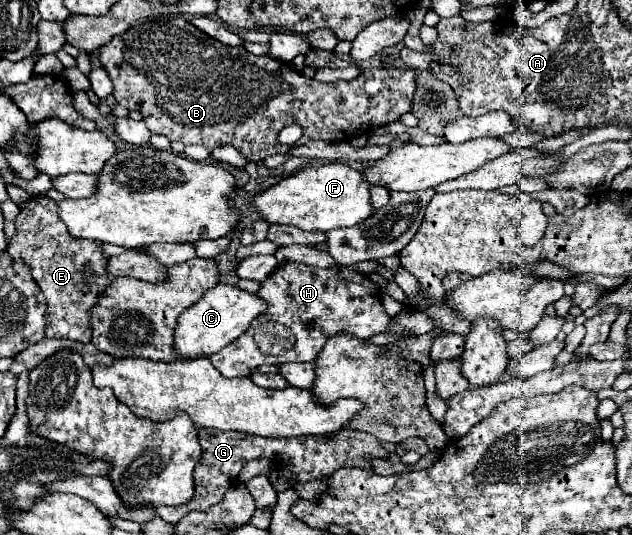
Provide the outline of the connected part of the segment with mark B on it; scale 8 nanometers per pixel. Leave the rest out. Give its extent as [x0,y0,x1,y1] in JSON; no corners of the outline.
[96,16,416,162]

